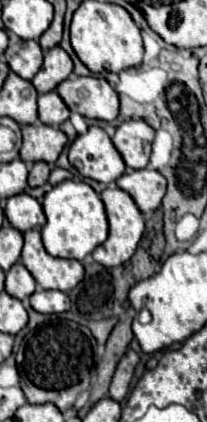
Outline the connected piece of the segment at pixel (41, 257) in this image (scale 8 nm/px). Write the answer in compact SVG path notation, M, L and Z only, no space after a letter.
M28 230L24 234L22 264L34 276L36 284L46 290L70 292L84 280L84 266L78 260L54 258L44 250L40 230Z

